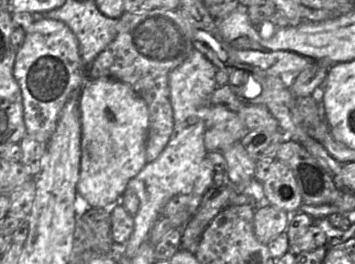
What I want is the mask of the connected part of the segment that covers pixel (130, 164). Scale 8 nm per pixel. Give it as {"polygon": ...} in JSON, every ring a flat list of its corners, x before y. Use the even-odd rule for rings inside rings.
{"polygon":[[87,78,79,94,81,161,77,192,92,207,103,208,122,198,130,179,146,165,149,110,127,83,114,78]]}

